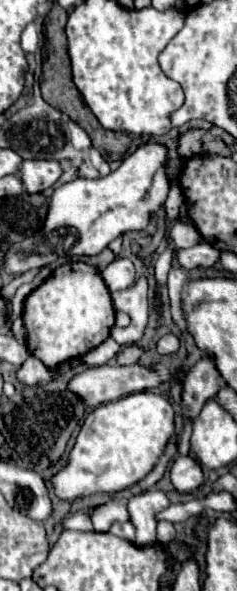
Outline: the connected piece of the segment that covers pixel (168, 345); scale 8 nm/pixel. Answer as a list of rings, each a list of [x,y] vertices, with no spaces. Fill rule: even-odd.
[[[169,333],[169,335],[161,337],[161,339],[159,339],[159,343],[157,343],[157,351],[159,351],[161,355],[175,353],[177,349],[179,349],[179,339],[177,339],[173,333]]]

